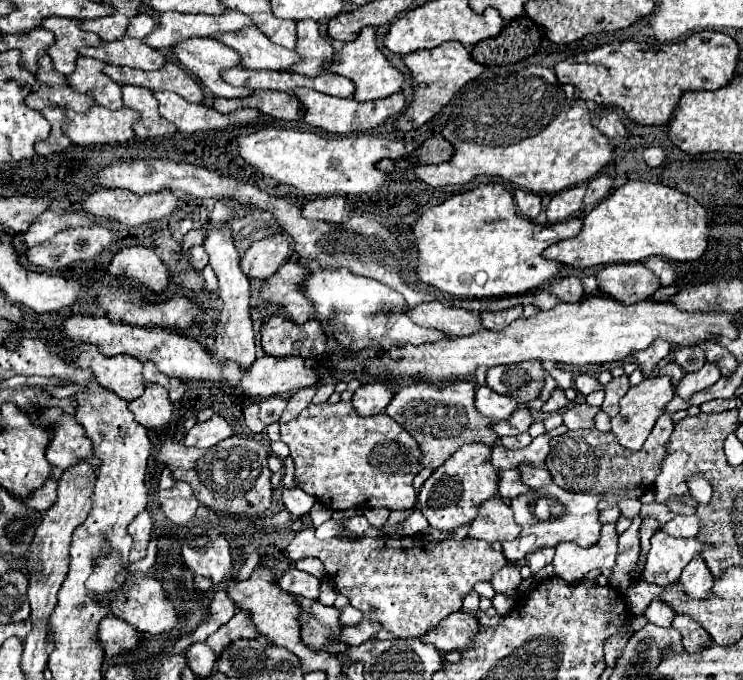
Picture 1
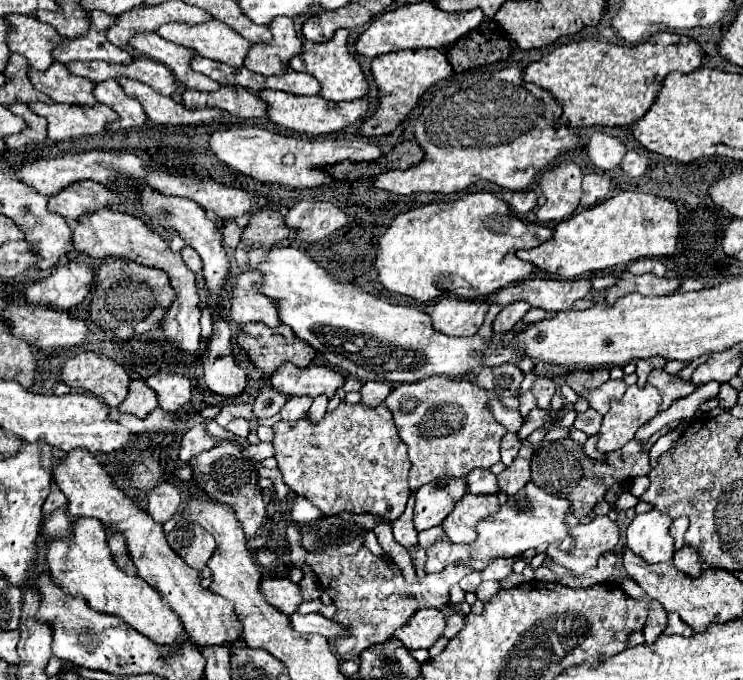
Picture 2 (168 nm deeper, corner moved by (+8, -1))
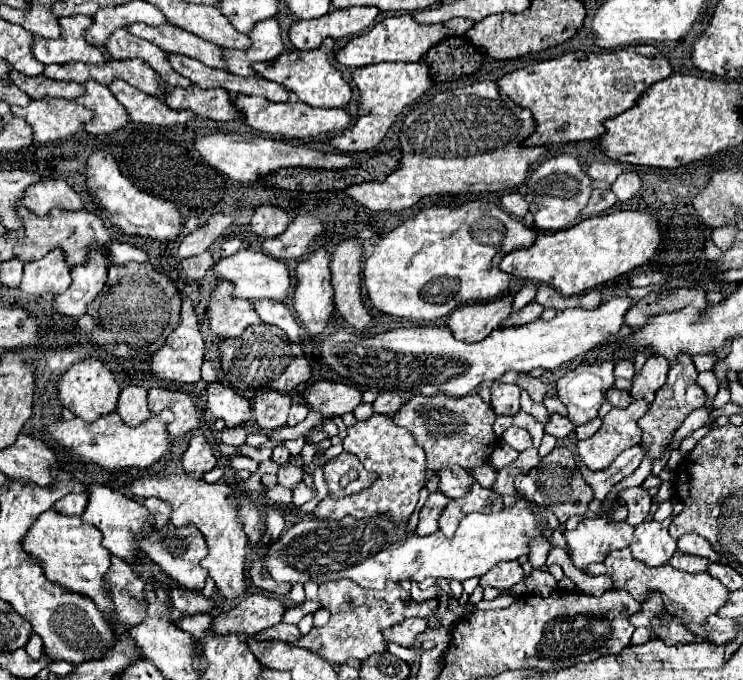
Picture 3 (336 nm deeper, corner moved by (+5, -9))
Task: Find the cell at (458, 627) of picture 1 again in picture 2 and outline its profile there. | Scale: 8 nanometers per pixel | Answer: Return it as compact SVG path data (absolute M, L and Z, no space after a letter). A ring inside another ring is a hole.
M424 608L420 612L414 612L406 626L394 632L394 638L400 640L408 650L430 648L442 636L444 628L446 628L444 614L434 608Z

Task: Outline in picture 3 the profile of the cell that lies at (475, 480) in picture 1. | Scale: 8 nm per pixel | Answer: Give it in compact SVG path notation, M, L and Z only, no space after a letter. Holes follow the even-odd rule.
M443 492L429 494L425 506L419 512L419 524L417 524L417 534L427 536L435 530L439 530L439 516L443 514L443 508L449 504L449 496L443 496Z

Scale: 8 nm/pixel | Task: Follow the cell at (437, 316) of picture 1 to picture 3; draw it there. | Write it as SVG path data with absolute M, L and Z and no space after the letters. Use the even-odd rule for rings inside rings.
M509 296L483 304L463 304L451 312L447 326L457 340L479 342L511 314L511 300Z

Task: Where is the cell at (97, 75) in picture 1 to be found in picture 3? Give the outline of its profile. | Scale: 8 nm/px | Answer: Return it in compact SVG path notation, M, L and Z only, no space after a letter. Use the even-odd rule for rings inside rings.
M11 72L11 82L17 84L23 92L27 92L33 100L35 98L67 98L75 100L83 96L83 84L77 82L57 82L47 76L23 76L21 72Z

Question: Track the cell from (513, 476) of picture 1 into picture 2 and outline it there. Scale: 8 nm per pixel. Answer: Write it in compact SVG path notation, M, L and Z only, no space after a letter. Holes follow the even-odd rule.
M472 470L466 476L466 488L470 494L498 494L496 476L490 470Z

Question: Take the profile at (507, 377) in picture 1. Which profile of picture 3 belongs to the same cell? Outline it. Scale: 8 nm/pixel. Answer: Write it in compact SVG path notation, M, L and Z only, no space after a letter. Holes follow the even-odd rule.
M493 382L491 384L491 406L495 414L517 414L519 394L521 394L521 388L515 384Z

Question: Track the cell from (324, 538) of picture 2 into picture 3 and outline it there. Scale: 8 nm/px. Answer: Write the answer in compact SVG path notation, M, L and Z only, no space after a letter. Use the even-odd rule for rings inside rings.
M517 500L513 508L505 508L497 514L471 513L461 520L455 538L449 542L449 538L437 530L429 536L417 536L409 534L403 542L395 534L395 526L385 518L367 518L367 520L355 520L353 516L345 516L341 520L301 520L293 528L289 528L277 542L265 548L265 568L271 572L273 580L277 582L307 582L309 578L313 582L327 582L327 580L339 580L349 578L357 582L363 588L383 588L383 582L401 582L401 580L425 580L425 578L449 578L449 580L467 580L473 576L483 576L491 566L495 566L501 560L517 560L523 554L529 554L529 544L537 538L547 540L545 530L549 528L545 508L537 506L535 502Z

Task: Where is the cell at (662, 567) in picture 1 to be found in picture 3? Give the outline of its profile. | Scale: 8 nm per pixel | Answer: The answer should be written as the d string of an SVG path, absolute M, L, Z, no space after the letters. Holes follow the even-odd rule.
M667 520L641 522L635 526L635 538L629 544L633 558L647 566L663 566L677 550L677 540L667 532Z

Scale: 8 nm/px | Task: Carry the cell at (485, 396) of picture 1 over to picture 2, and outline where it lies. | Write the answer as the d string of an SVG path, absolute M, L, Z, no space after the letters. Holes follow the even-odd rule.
M496 398L490 400L490 408L492 408L492 414L494 414L496 422L502 424L508 432L518 432L518 430L520 430L520 426L522 426L524 420L522 420L522 416L520 416L518 410L506 408L506 406L504 406L500 400L496 400Z

